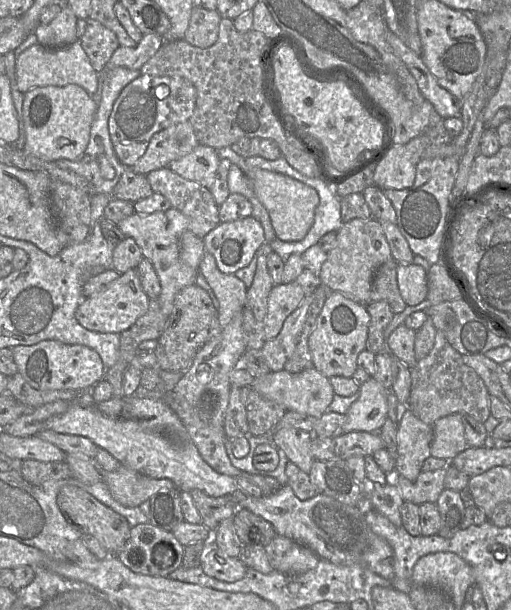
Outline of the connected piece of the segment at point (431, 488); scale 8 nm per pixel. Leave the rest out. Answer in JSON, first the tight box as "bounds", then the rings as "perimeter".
{"bounds":[393,467,447,505],"perimeter":[[[447,467],[435,471],[421,471],[415,480],[393,476],[404,501],[420,505],[425,502],[436,503],[445,489],[444,478]]]}

